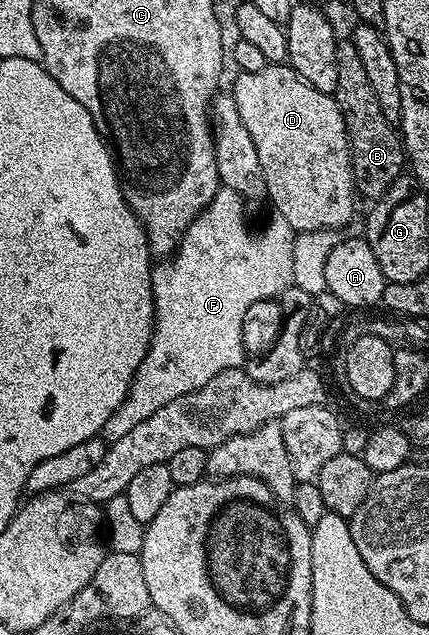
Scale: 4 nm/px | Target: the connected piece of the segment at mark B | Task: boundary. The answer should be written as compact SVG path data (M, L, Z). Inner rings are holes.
M350 41L339 43L337 49L337 89L333 92L343 120L347 126L347 139L351 142L351 172L355 178L355 190L368 201L379 199L405 171L405 148L396 124L381 113L377 105L377 93L369 85L369 76L361 66L361 57Z

